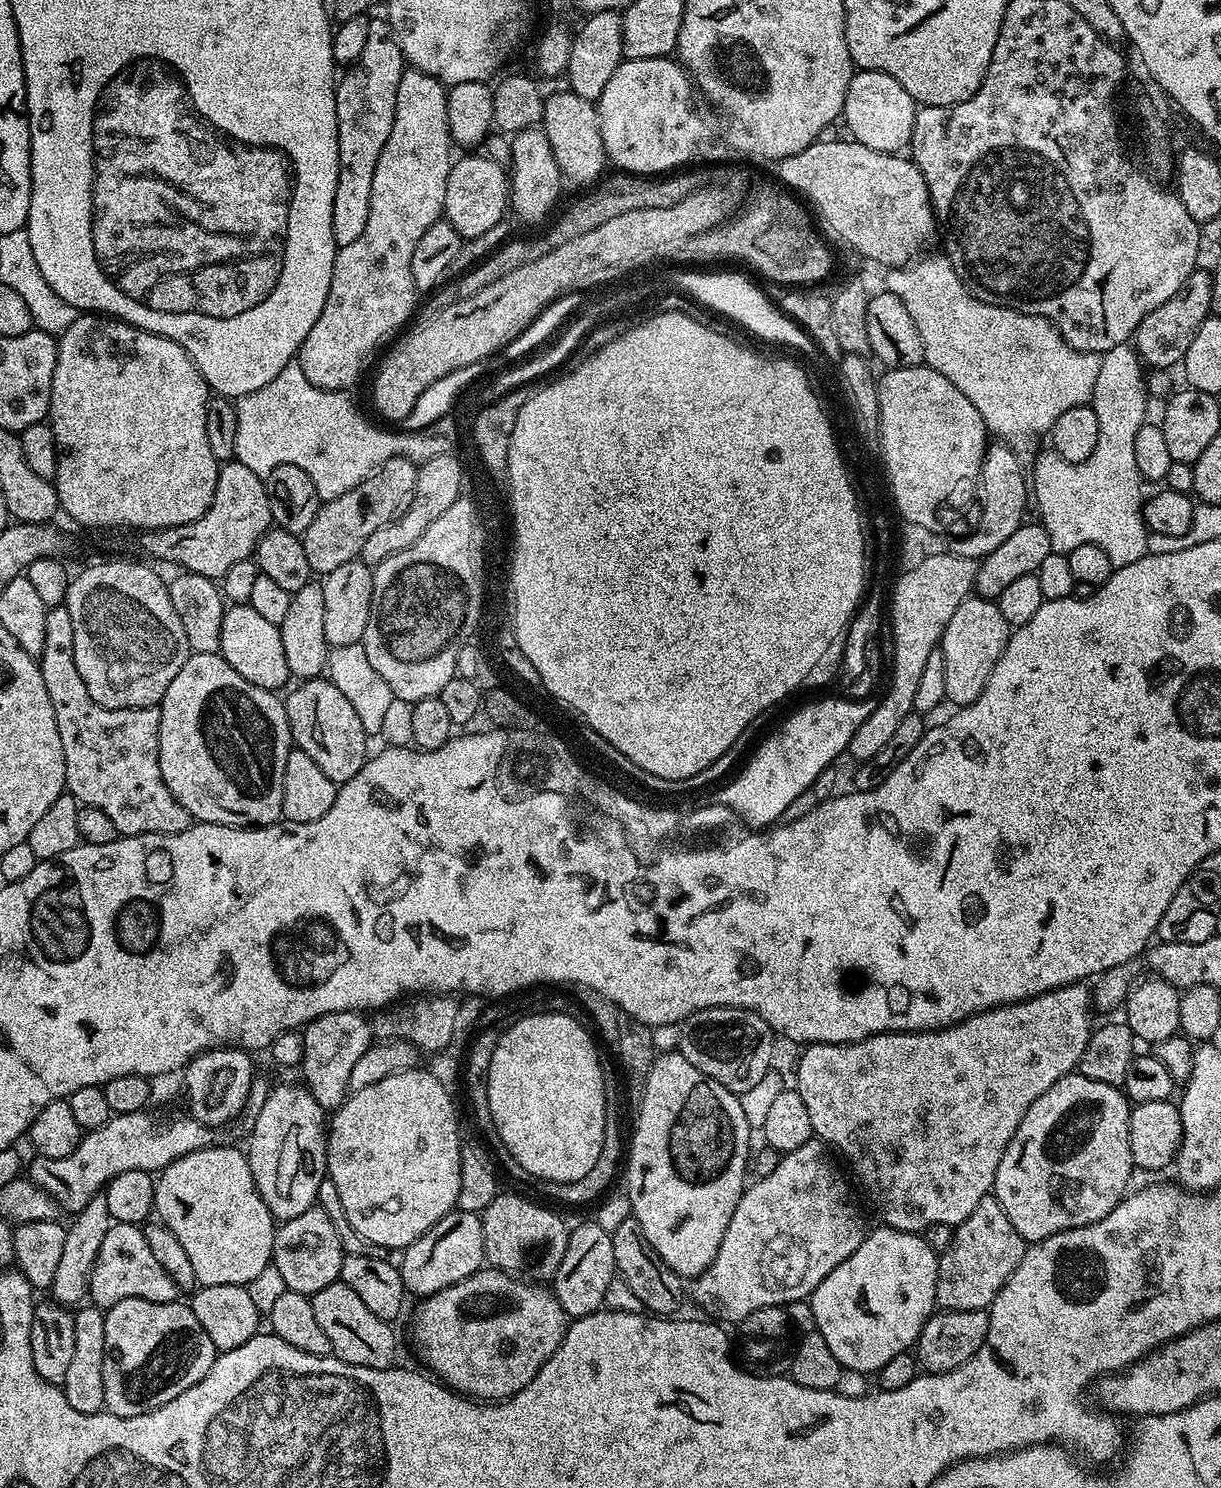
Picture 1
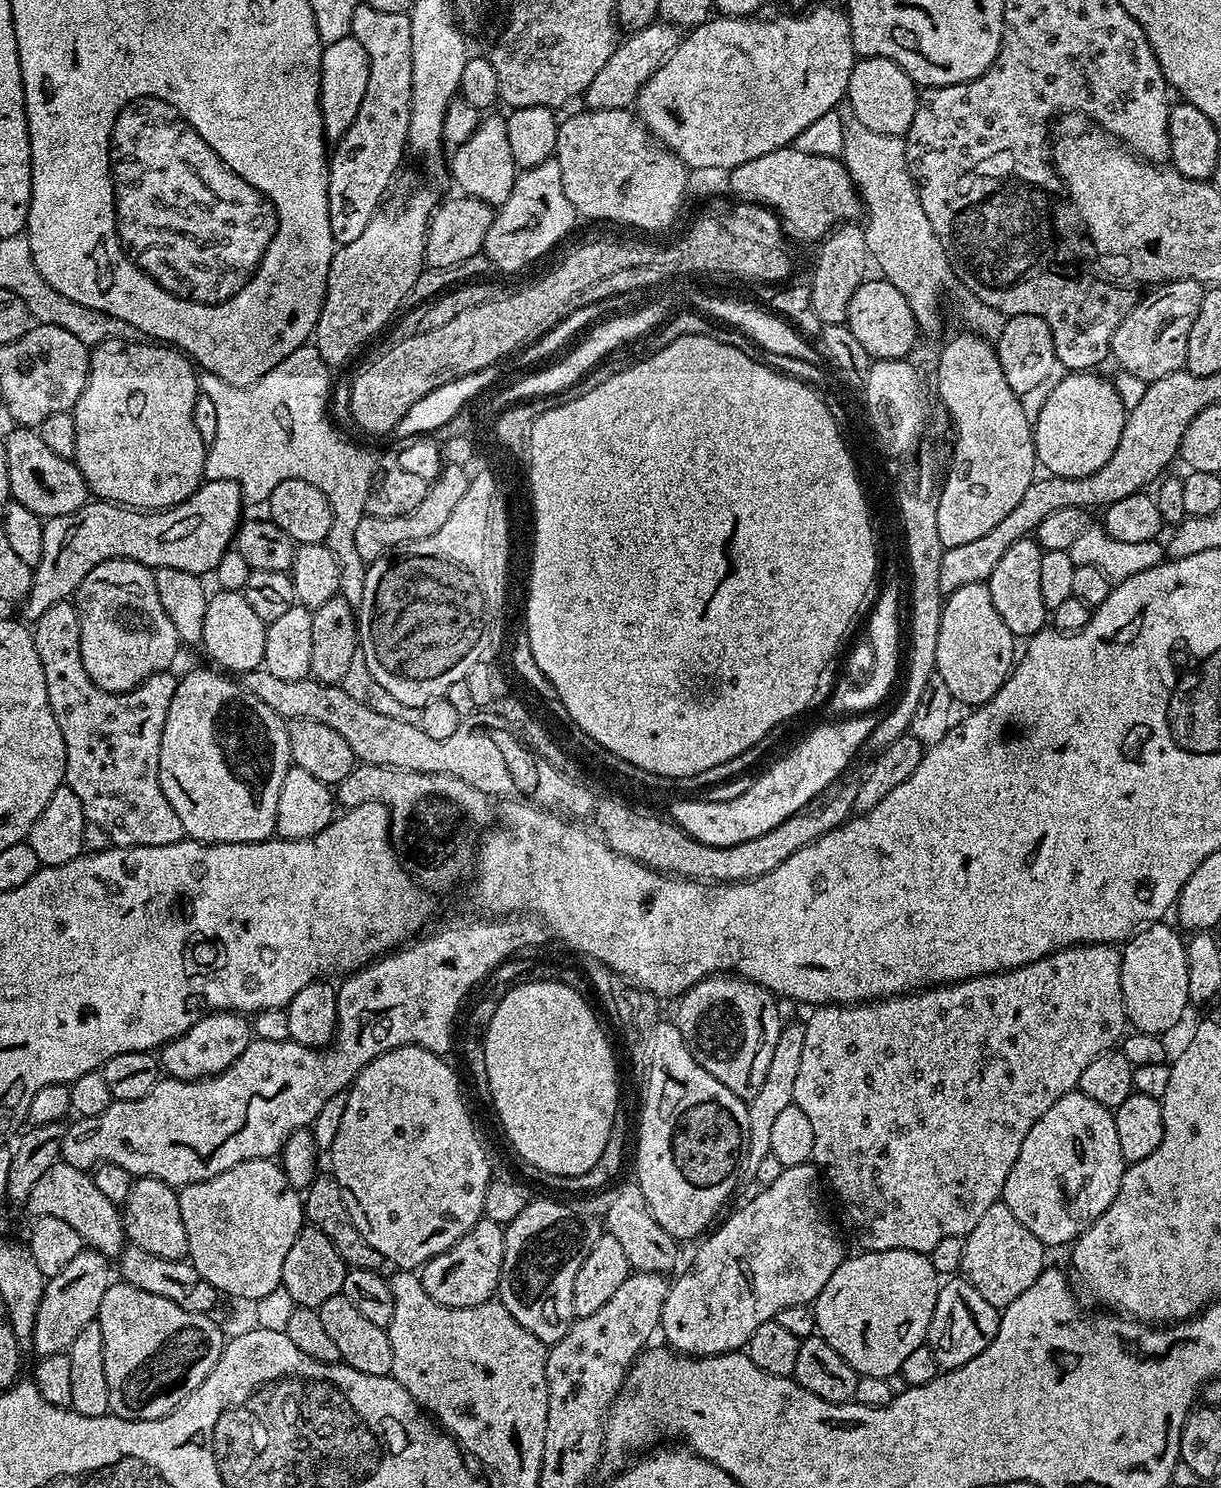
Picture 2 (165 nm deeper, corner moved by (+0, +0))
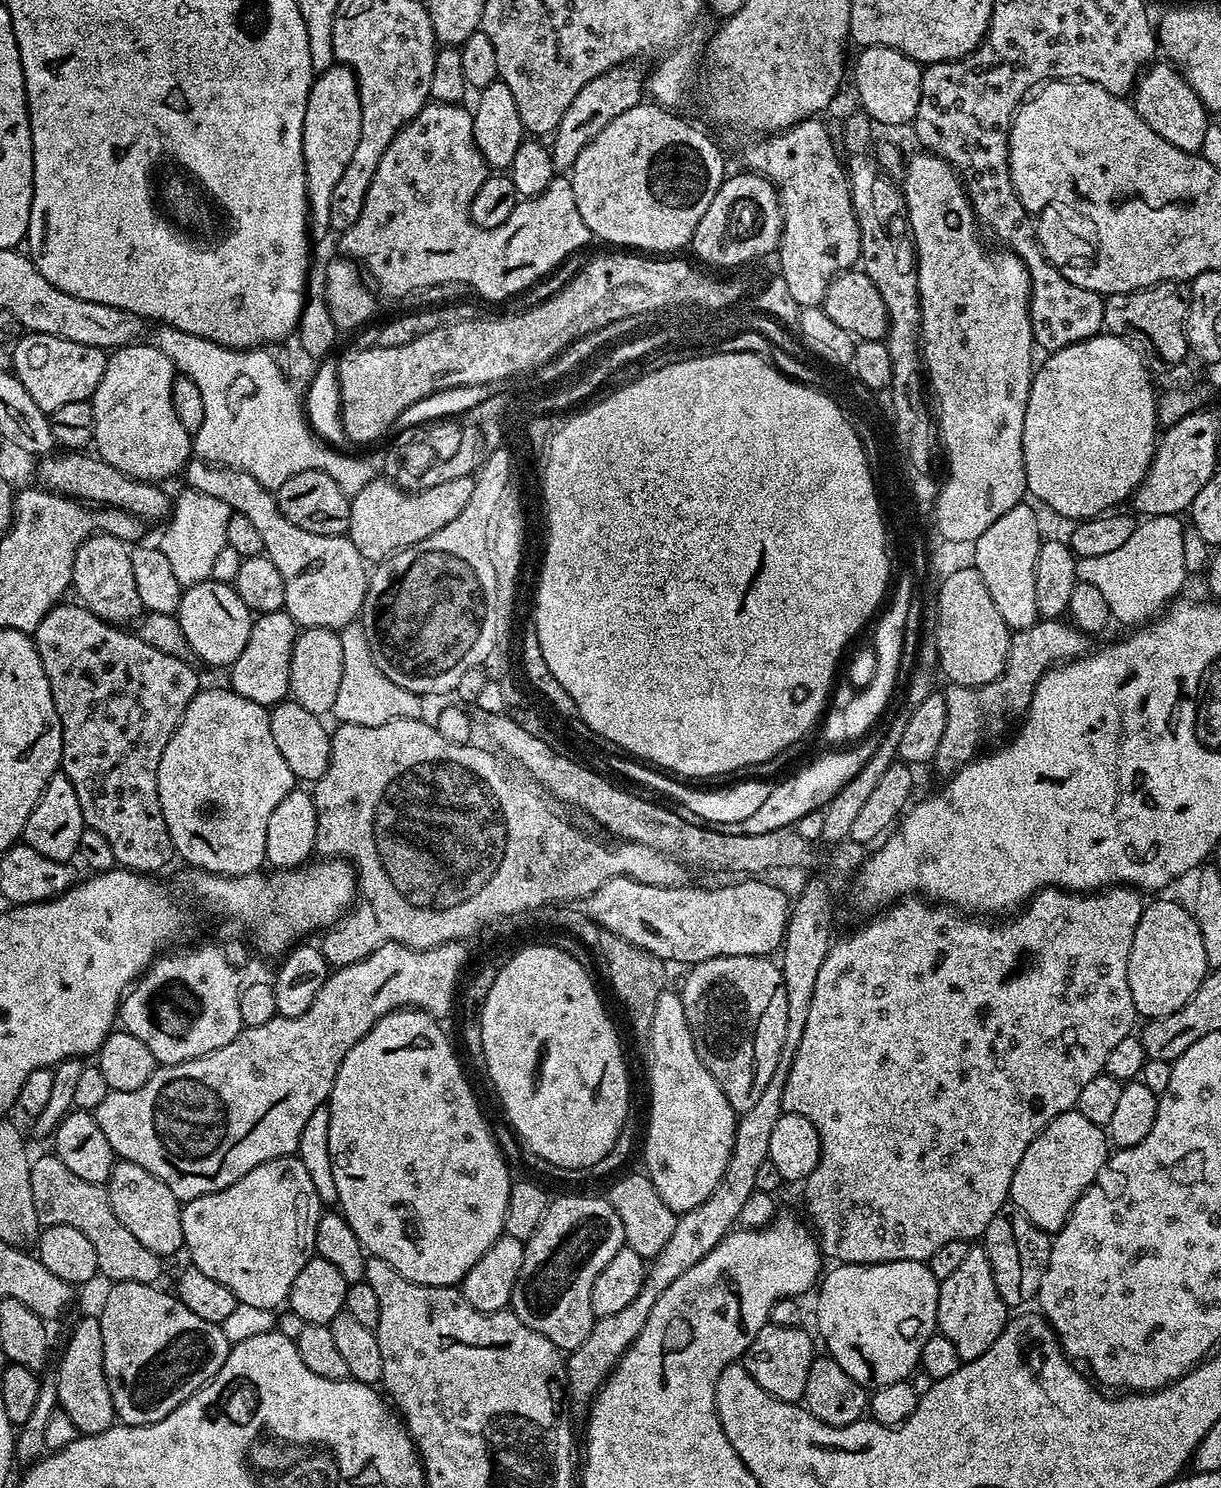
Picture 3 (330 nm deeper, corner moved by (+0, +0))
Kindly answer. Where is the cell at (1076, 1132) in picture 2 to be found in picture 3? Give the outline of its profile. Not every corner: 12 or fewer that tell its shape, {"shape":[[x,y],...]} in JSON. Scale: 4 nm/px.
{"shape":[[1058,1114],[1026,1146],[1011,1203],[1055,1234],[1110,1155],[1101,1125]]}

